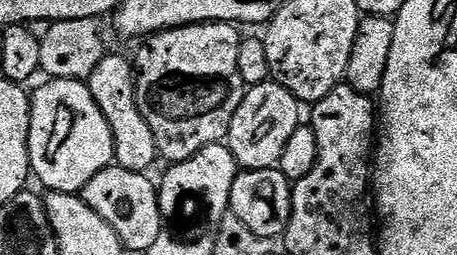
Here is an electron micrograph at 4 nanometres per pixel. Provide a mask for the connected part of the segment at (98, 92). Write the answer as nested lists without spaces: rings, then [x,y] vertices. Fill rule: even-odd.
[[[104,55],[101,63],[93,71],[89,78],[91,94],[101,107],[109,127],[113,131],[115,140],[114,164],[119,165],[125,171],[134,173],[147,173],[154,167],[155,161],[160,160],[157,139],[153,139],[153,130],[149,123],[145,123],[145,115],[141,115],[141,107],[137,107],[137,95],[135,94],[135,66],[132,58],[111,57]]]

